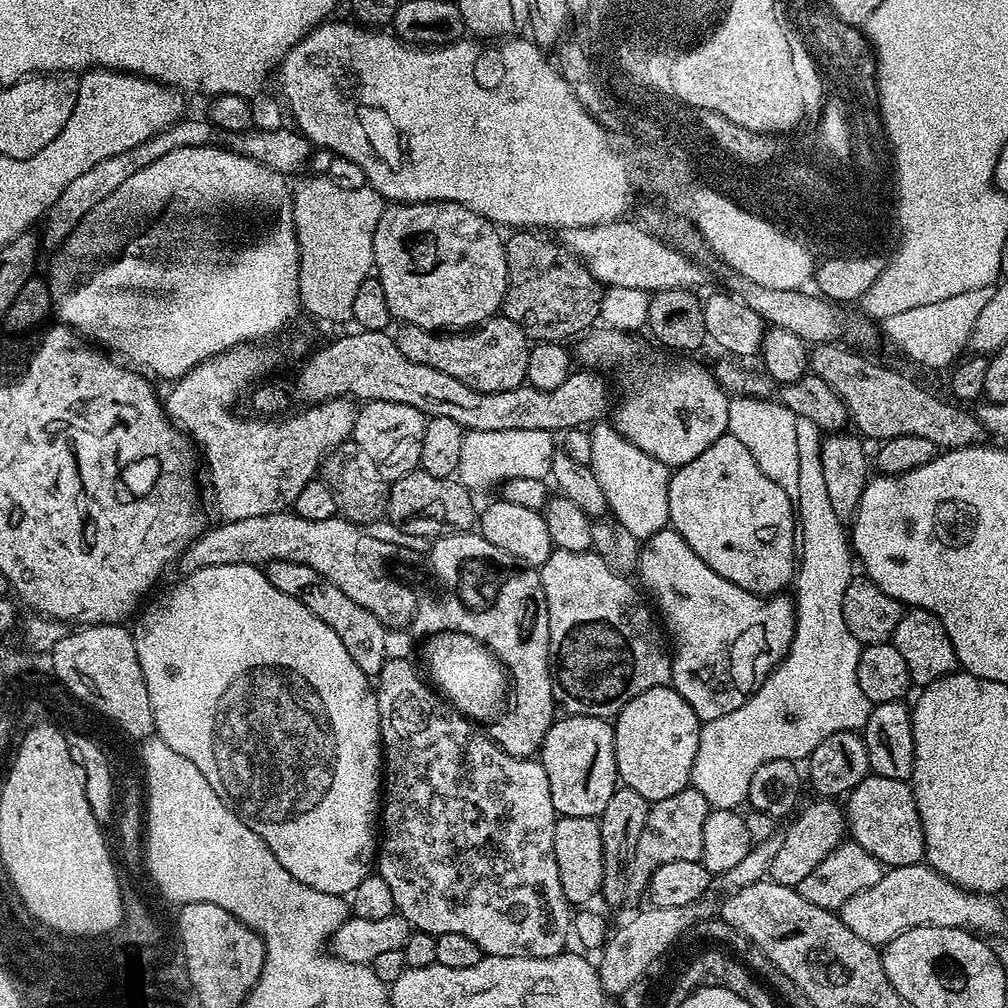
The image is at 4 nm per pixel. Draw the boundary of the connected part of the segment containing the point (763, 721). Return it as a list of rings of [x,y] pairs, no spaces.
[[[797,416],[794,427],[798,437],[798,498],[794,502],[798,521],[798,567],[794,573],[796,625],[792,647],[790,654],[761,682],[748,701],[738,706],[738,710],[730,710],[730,714],[722,714],[722,718],[701,723],[698,754],[694,754],[690,784],[712,808],[739,809],[739,804],[743,805],[748,799],[750,778],[754,778],[754,770],[758,770],[758,766],[775,760],[807,761],[817,746],[830,738],[830,734],[864,729],[874,707],[870,698],[862,694],[862,686],[858,686],[858,658],[862,645],[854,634],[850,634],[846,618],[842,618],[842,594],[846,594],[846,586],[854,575],[854,553],[849,529],[845,521],[838,518],[826,491],[820,453],[822,433],[814,422],[810,422],[810,418],[801,416]]]

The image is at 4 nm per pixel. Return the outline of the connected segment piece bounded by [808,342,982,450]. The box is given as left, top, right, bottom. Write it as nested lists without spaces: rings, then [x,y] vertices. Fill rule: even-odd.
[[[840,342],[818,344],[811,349],[808,367],[811,375],[822,378],[822,382],[826,382],[826,386],[830,386],[834,390],[834,394],[838,394],[838,398],[842,398],[848,411],[851,427],[861,437],[867,438],[869,436],[870,439],[876,440],[875,442],[883,442],[906,434],[918,434],[920,438],[927,438],[928,441],[934,442],[937,449],[940,450],[966,448],[969,444],[981,443],[980,423],[976,421],[975,415],[962,409],[965,407],[954,402],[947,404],[946,401],[939,400],[934,393],[919,388],[906,373],[899,372],[896,368],[887,368],[884,364],[875,364],[874,361],[867,360],[866,357],[859,356],[859,354],[864,355]]]

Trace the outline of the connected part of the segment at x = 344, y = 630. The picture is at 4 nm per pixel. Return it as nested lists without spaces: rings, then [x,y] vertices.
[[[270,561],[266,565],[268,581],[274,590],[282,590],[290,594],[310,614],[322,618],[338,638],[342,638],[342,646],[346,646],[346,651],[350,653],[350,658],[358,662],[358,666],[369,678],[379,677],[386,654],[386,627],[364,606],[360,606],[353,599],[348,598],[337,586],[327,581],[317,570],[312,570],[308,565],[300,565],[298,562],[290,561]]]

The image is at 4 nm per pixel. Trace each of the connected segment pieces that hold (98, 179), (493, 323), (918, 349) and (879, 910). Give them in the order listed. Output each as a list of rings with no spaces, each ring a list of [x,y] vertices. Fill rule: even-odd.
[[[188,116],[172,124],[167,130],[160,131],[154,138],[142,142],[142,145],[136,146],[133,150],[126,150],[122,154],[104,158],[97,165],[86,170],[86,174],[74,178],[74,182],[70,182],[70,186],[66,186],[66,190],[62,190],[62,194],[58,194],[54,206],[50,206],[48,215],[42,221],[44,229],[39,229],[38,232],[43,247],[45,249],[52,248],[51,250],[60,249],[68,241],[70,234],[78,226],[78,222],[82,222],[82,218],[86,218],[86,214],[90,214],[90,210],[94,210],[94,206],[98,206],[98,202],[102,202],[102,198],[110,198],[110,194],[114,194],[114,190],[118,190],[118,186],[122,186],[122,182],[126,182],[126,178],[130,178],[143,167],[157,161],[158,158],[162,158],[172,150],[213,143],[217,139],[216,132],[218,132],[217,125],[213,124],[211,120],[207,118],[198,120]]]
[[[497,314],[471,330],[455,334],[441,334],[431,328],[419,328],[413,324],[397,327],[394,339],[398,350],[410,358],[410,362],[422,362],[422,366],[434,366],[458,382],[466,382],[474,390],[497,392],[514,390],[526,381],[526,358],[530,341],[528,335],[510,318]]]
[[[978,287],[976,290],[968,290],[953,298],[943,299],[942,302],[932,302],[925,306],[911,307],[910,310],[902,310],[901,313],[892,314],[889,318],[881,321],[880,330],[898,348],[916,363],[928,368],[942,368],[953,365],[962,354],[962,348],[966,348],[971,341],[972,330],[983,307],[993,297],[993,287]]]
[[[921,862],[887,869],[884,877],[875,886],[870,886],[870,890],[854,894],[850,902],[843,904],[838,915],[858,938],[883,946],[898,938],[898,934],[906,934],[906,930],[915,928],[966,928],[980,934],[1000,932],[1004,928],[1004,912],[992,900],[995,899],[991,895],[959,888]]]

